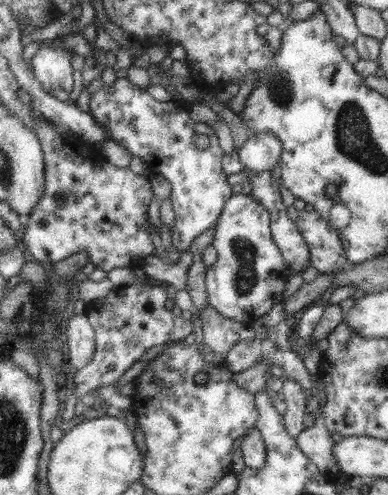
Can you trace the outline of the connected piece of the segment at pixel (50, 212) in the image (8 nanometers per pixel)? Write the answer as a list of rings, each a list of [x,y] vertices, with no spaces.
[[[41,114],[36,117],[36,125],[32,132],[35,133],[37,139],[39,140],[40,146],[42,147],[42,152],[44,153],[44,178],[46,178],[46,183],[44,183],[44,195],[42,199],[36,203],[34,211],[30,213],[26,218],[24,218],[24,227],[20,232],[20,238],[26,249],[29,251],[29,257],[34,257],[32,261],[37,263],[56,263],[76,252],[88,252],[88,261],[92,262],[96,268],[100,268],[104,271],[110,271],[116,267],[134,268],[140,267],[142,260],[155,251],[154,244],[150,239],[150,233],[148,232],[148,205],[150,205],[153,193],[152,186],[149,182],[149,177],[147,174],[136,174],[133,173],[130,168],[119,168],[105,159],[104,153],[101,149],[93,148],[93,145],[86,145],[80,136],[70,135],[60,135],[49,125],[49,121],[44,118]]]

